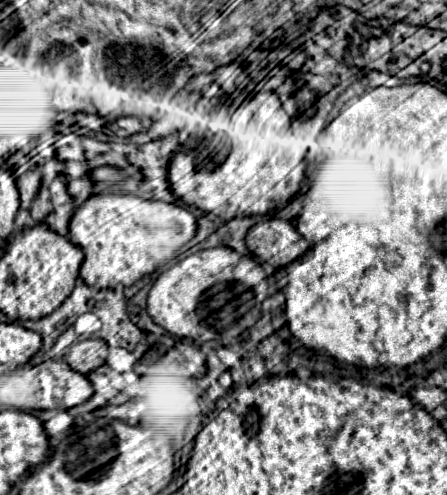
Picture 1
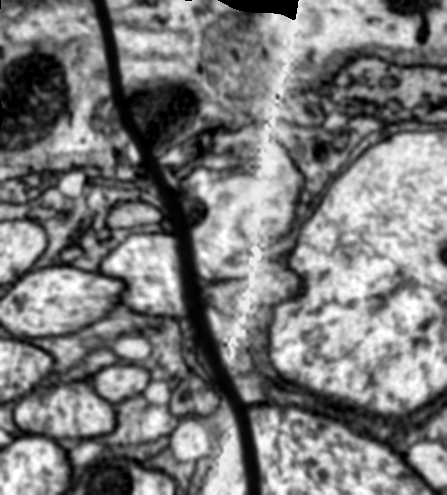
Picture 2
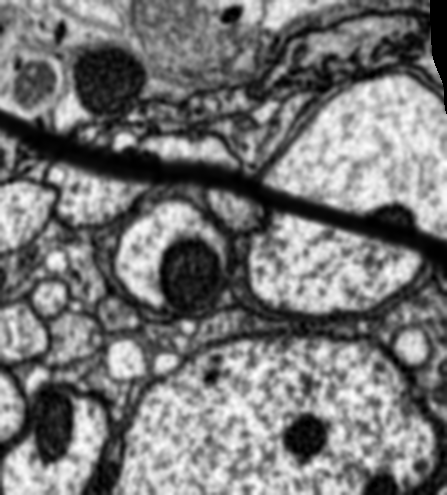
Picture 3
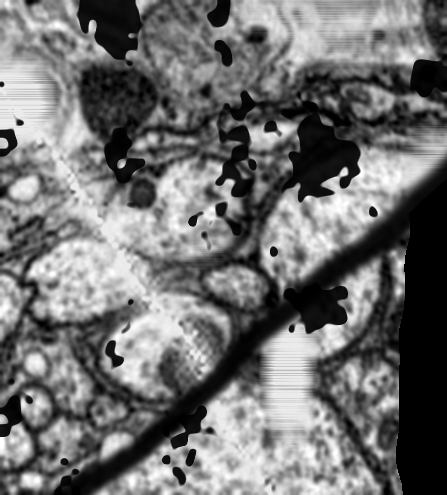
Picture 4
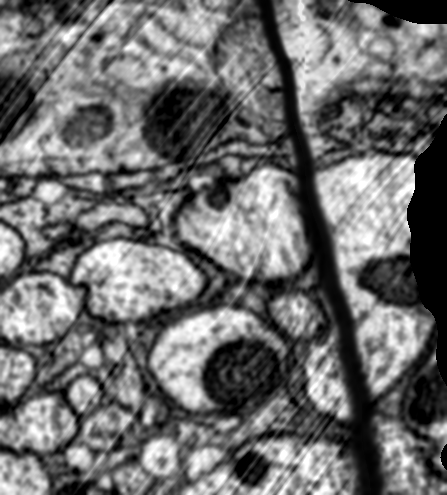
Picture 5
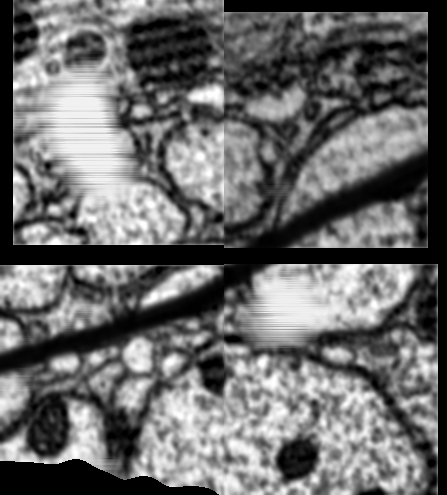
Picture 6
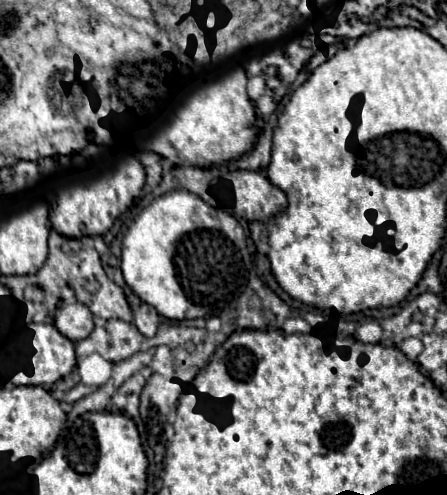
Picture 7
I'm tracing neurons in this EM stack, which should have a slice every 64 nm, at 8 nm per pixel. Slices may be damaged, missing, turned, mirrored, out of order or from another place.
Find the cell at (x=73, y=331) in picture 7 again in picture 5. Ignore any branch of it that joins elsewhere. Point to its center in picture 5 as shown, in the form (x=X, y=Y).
(x=84, y=396)

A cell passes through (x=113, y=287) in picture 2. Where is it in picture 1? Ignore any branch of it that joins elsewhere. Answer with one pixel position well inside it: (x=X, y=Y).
(x=40, y=273)

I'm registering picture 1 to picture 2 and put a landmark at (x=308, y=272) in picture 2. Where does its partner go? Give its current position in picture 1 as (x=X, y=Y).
(x=313, y=239)

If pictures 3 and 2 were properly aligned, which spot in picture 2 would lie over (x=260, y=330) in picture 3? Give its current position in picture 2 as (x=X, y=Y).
(x=272, y=402)

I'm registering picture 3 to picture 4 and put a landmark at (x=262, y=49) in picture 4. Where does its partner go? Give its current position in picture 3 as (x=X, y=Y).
(x=238, y=27)

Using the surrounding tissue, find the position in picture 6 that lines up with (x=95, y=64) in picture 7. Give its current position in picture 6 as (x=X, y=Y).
(x=115, y=30)

